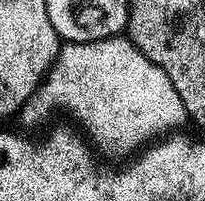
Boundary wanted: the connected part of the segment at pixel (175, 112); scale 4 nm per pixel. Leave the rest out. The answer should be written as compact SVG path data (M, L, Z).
M126 35L99 41L68 41L59 48L38 90L22 106L20 118L26 125L38 125L48 120L53 113L67 113L79 125L77 128L85 134L95 150L103 149L114 157L122 157L125 153L137 154L143 147L181 130L178 128L188 121L182 97L176 87L172 87L172 79L168 79L168 75L164 75L156 63L149 61Z

